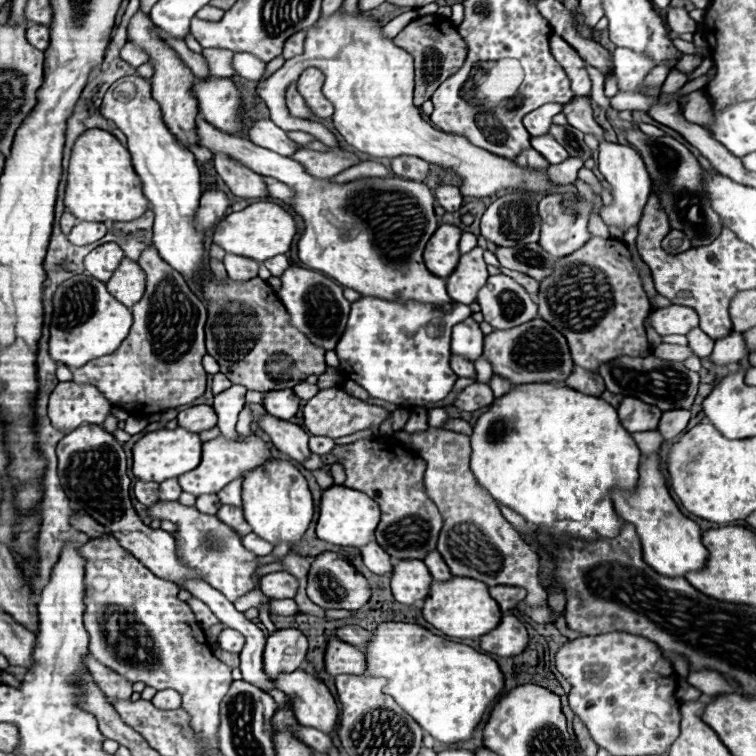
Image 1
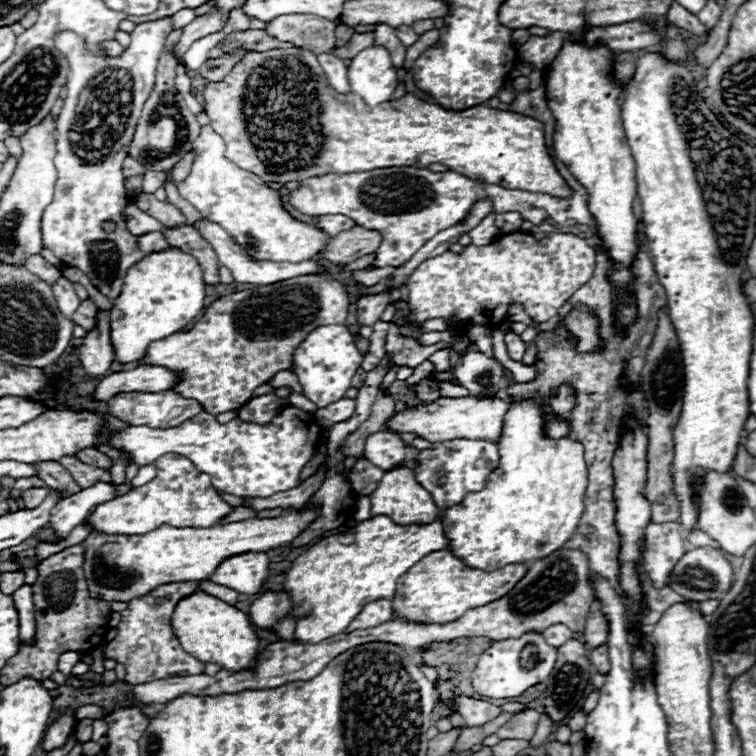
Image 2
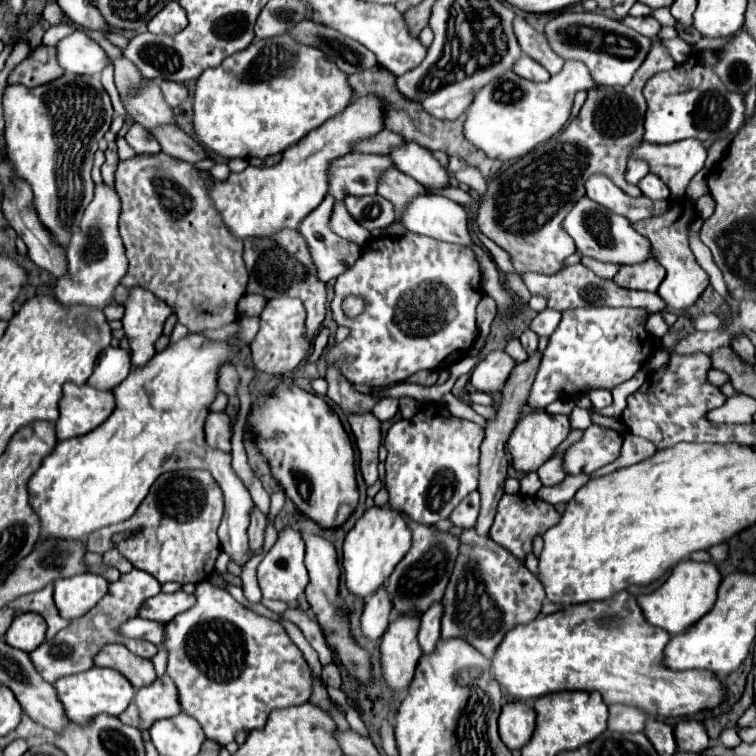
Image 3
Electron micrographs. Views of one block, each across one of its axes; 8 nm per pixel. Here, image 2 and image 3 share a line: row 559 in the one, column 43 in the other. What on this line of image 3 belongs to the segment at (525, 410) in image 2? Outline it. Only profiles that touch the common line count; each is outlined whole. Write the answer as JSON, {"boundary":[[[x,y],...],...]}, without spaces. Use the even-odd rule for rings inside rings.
{"boundary":[[[190,332],[186,338],[182,338],[176,344],[168,344],[166,350],[156,352],[154,358],[144,368],[136,368],[130,372],[130,376],[114,388],[116,396],[116,408],[110,414],[106,422],[102,422],[92,432],[62,440],[54,446],[54,450],[42,460],[40,468],[34,472],[34,476],[28,482],[28,500],[36,516],[40,518],[40,538],[54,538],[54,540],[84,540],[88,534],[118,524],[122,520],[128,520],[140,502],[148,496],[150,486],[156,482],[156,478],[164,472],[180,470],[180,468],[204,468],[210,470],[216,478],[218,486],[224,492],[226,508],[224,518],[218,528],[222,550],[236,562],[246,562],[248,552],[248,536],[246,528],[250,522],[250,510],[254,506],[246,486],[242,480],[234,474],[230,466],[230,454],[210,448],[204,442],[204,420],[208,416],[208,408],[214,402],[218,394],[216,378],[218,368],[224,360],[232,358],[232,350],[226,342],[210,342],[202,334]]]}

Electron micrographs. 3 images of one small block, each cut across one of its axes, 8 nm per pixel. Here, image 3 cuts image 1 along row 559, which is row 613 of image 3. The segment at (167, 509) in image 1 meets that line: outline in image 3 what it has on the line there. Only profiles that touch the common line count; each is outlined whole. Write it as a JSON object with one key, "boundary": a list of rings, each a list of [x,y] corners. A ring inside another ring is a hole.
{"boundary":[[[208,580],[196,586],[194,596],[196,604],[166,624],[162,648],[168,652],[166,674],[176,684],[182,712],[200,722],[208,740],[226,746],[234,740],[236,732],[262,728],[272,710],[300,706],[310,698],[310,668],[300,648],[288,638],[282,624],[248,610],[226,590],[214,586]]]}

